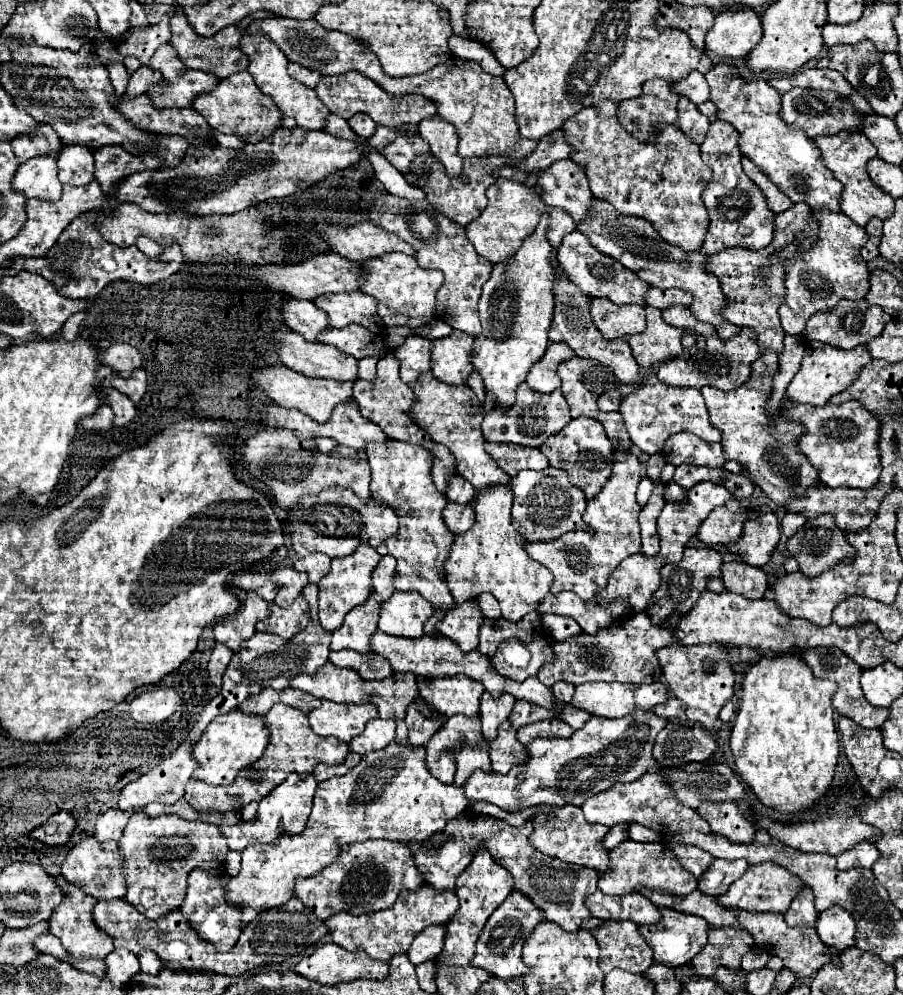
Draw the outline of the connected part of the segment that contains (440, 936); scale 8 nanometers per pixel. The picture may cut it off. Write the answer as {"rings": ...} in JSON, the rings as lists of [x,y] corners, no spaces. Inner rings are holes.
{"rings":[[[431,925],[427,929],[423,929],[415,939],[413,945],[407,951],[407,957],[413,965],[419,965],[427,959],[435,959],[441,949],[443,949],[443,941],[445,941],[445,925]]]}

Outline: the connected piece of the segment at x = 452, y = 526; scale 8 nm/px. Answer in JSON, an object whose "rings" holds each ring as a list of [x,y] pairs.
{"rings":[[[447,503],[443,509],[443,519],[447,529],[453,535],[465,533],[467,529],[471,529],[473,521],[475,521],[475,511],[471,505],[459,505],[459,503]]]}

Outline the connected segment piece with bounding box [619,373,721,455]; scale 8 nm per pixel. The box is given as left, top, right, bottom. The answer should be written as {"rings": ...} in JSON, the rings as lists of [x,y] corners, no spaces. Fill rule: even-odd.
{"rings":[[[645,373],[641,377],[641,383],[637,391],[631,391],[623,397],[619,413],[623,415],[623,421],[627,425],[627,431],[631,435],[631,441],[645,453],[653,455],[659,453],[669,439],[669,435],[679,431],[689,431],[701,437],[707,443],[715,443],[721,439],[721,433],[709,423],[709,413],[703,401],[703,395],[699,389],[689,387],[669,387],[663,385],[655,373]]]}

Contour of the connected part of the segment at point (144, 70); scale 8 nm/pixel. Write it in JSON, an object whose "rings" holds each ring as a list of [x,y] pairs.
{"rings":[[[141,65],[129,79],[129,85],[127,85],[127,95],[129,97],[137,97],[137,95],[143,95],[147,93],[147,89],[151,89],[151,85],[157,85],[161,81],[161,73],[151,69],[149,65]]]}

